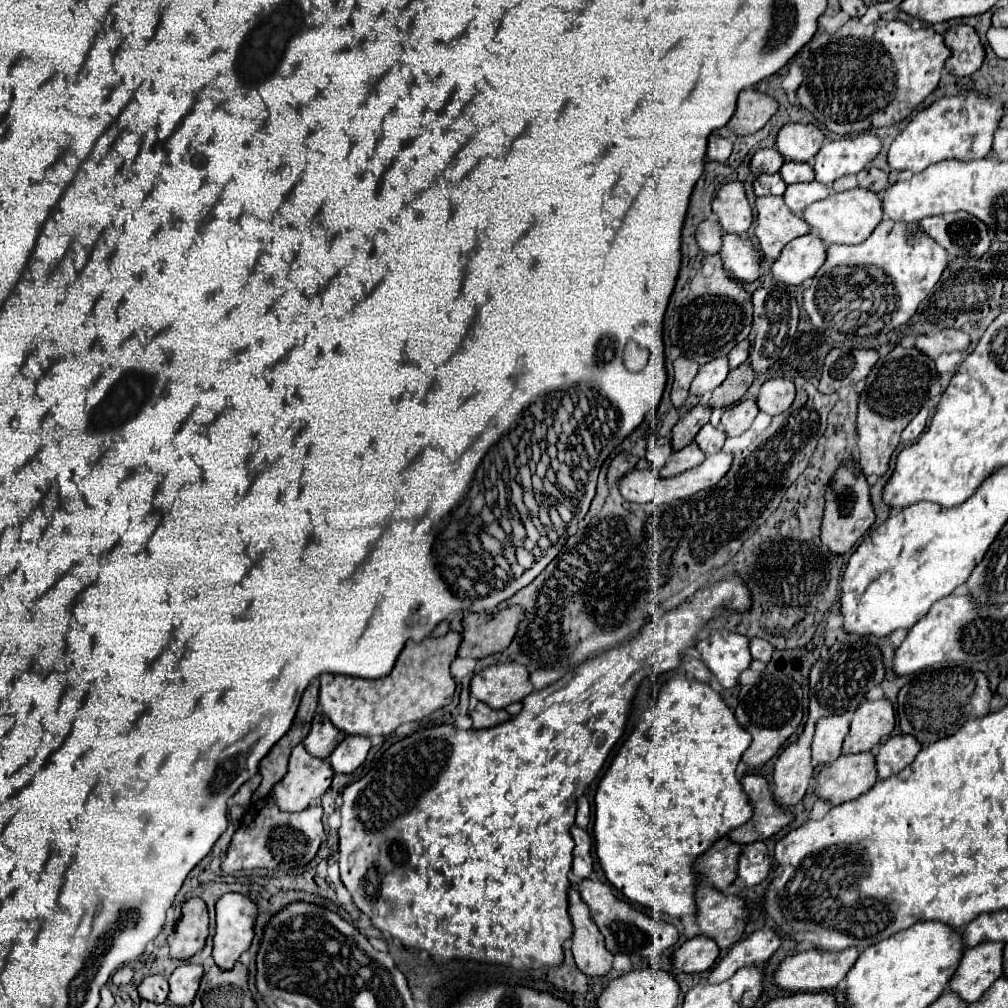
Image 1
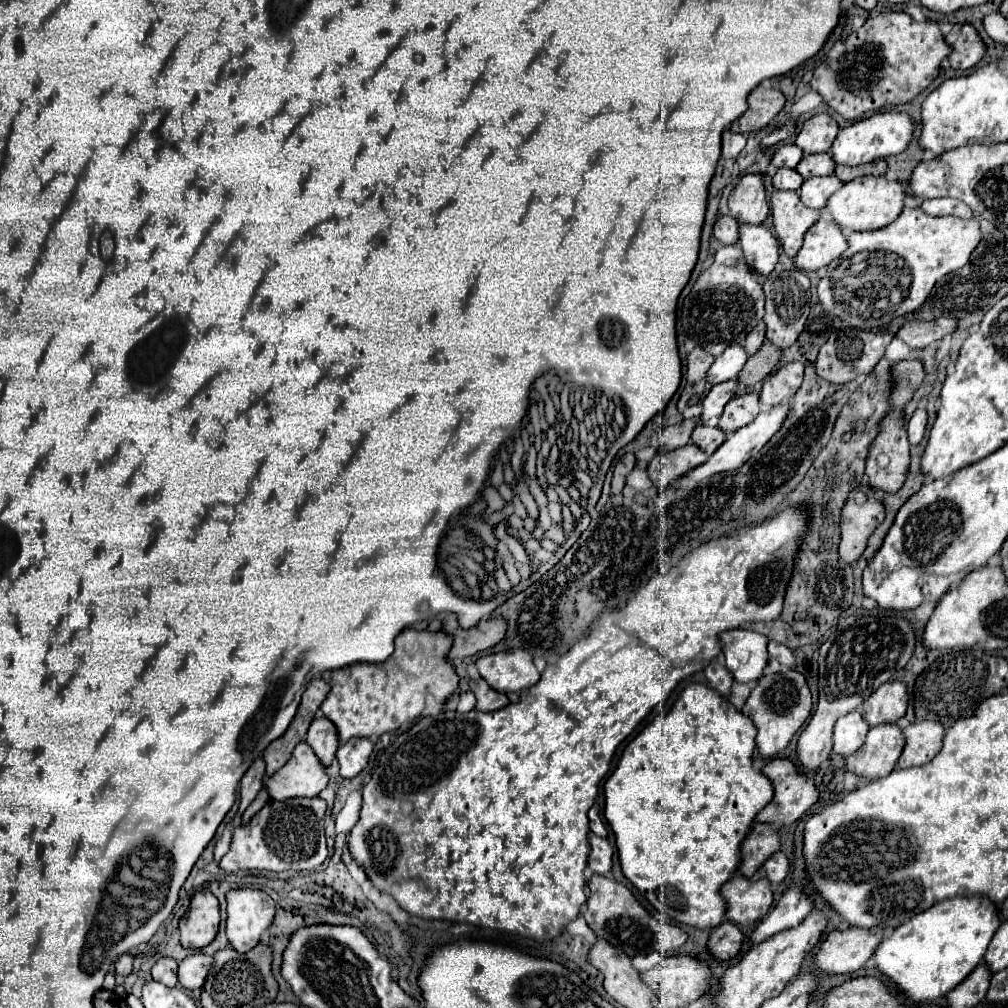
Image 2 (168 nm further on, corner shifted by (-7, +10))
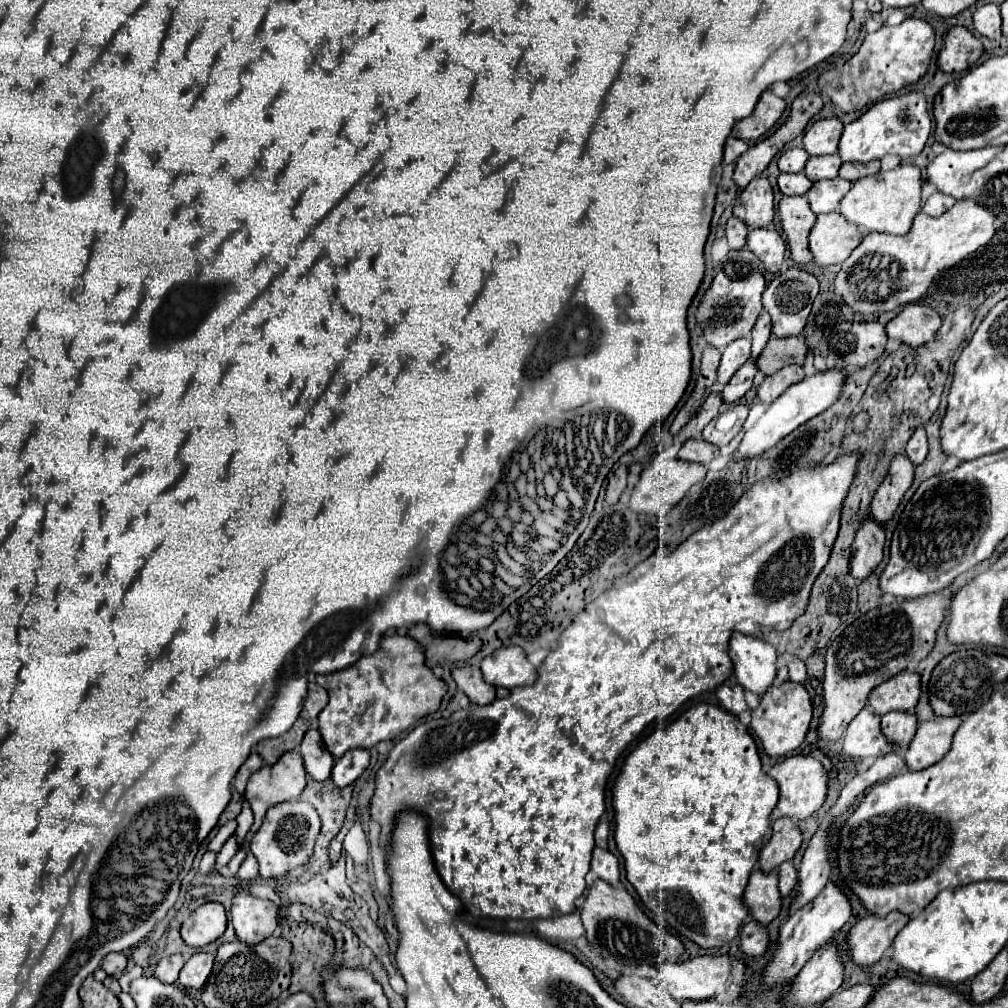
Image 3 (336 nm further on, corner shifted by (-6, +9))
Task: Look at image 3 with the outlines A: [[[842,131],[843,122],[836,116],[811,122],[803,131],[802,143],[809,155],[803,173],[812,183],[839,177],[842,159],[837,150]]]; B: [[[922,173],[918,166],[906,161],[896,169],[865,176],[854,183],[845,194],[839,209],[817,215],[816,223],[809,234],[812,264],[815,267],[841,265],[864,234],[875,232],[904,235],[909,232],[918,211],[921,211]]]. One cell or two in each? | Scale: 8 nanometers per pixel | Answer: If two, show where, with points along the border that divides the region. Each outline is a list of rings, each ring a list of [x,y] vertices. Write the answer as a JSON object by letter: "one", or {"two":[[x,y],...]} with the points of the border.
{"A":{"two":[[836,153],[822,154],[809,157]]},"B":{"two":[[839,210],[848,221],[864,233]]}}

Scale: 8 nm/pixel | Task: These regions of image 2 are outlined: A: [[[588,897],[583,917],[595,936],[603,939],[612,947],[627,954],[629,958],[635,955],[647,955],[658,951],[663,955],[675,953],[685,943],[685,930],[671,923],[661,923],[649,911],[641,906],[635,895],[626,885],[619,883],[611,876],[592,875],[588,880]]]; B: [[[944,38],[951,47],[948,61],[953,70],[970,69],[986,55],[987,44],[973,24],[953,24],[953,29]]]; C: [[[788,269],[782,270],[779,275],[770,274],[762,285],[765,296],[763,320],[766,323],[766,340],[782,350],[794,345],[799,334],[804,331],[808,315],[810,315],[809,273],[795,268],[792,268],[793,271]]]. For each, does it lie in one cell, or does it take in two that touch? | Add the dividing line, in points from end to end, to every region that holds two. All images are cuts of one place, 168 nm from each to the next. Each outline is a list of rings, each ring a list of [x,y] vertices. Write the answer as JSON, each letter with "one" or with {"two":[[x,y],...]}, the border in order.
{"A":"one","B":"one","C":"one"}

